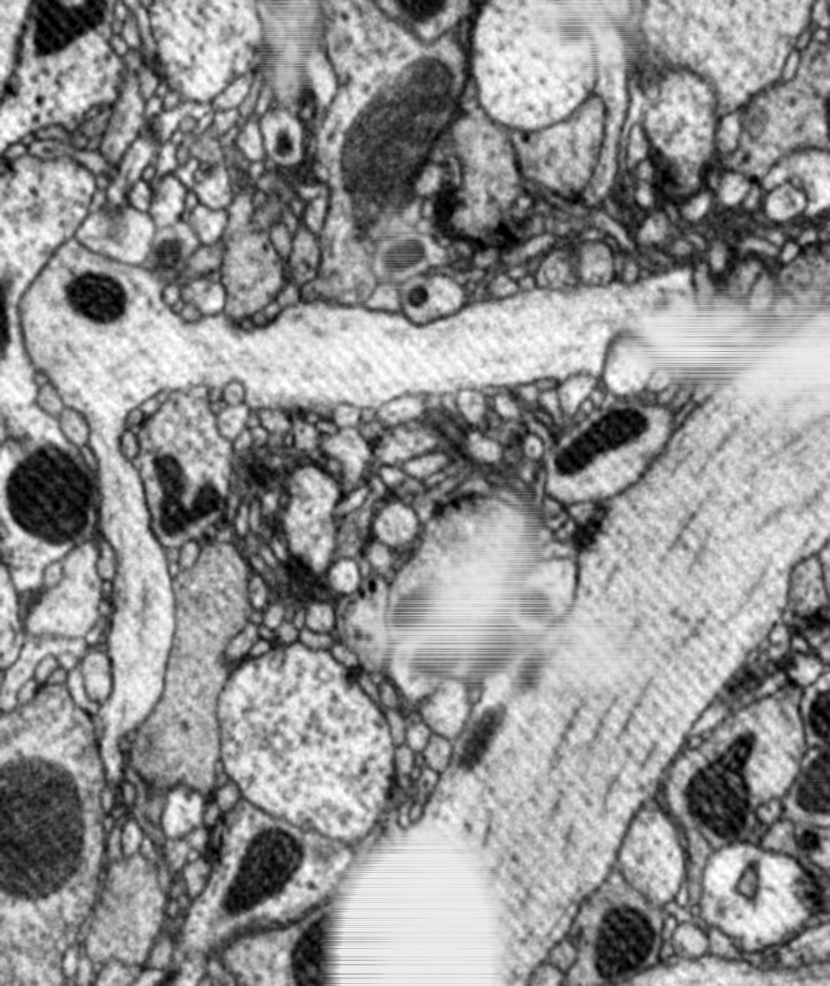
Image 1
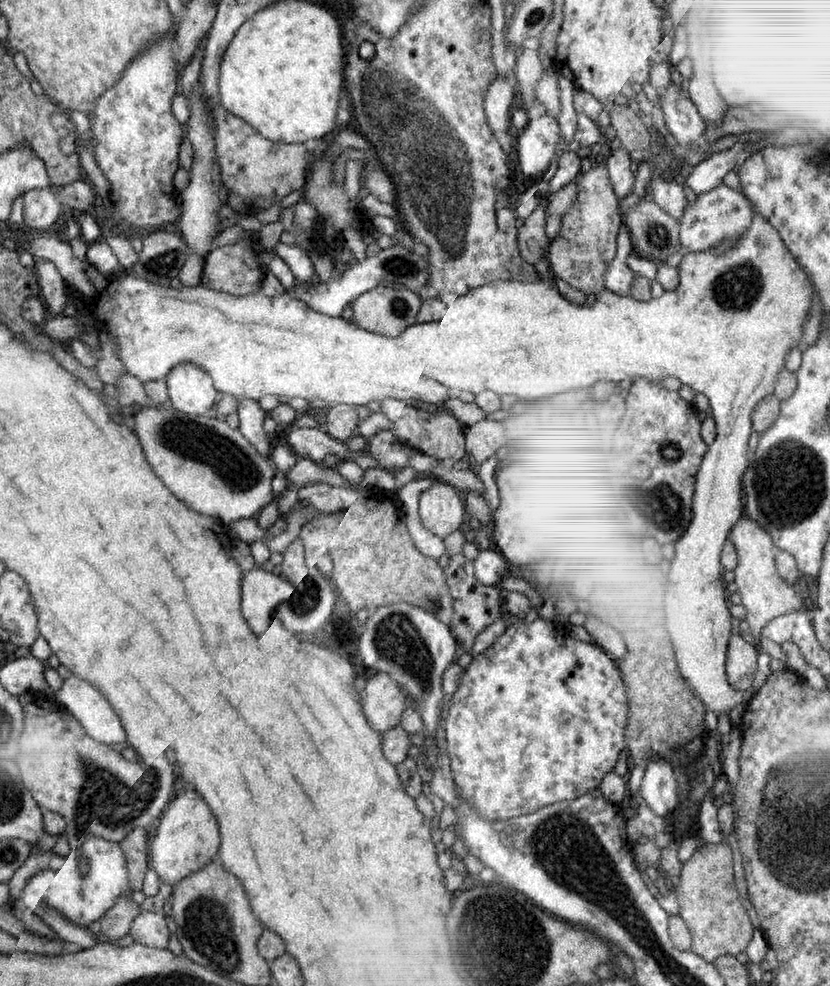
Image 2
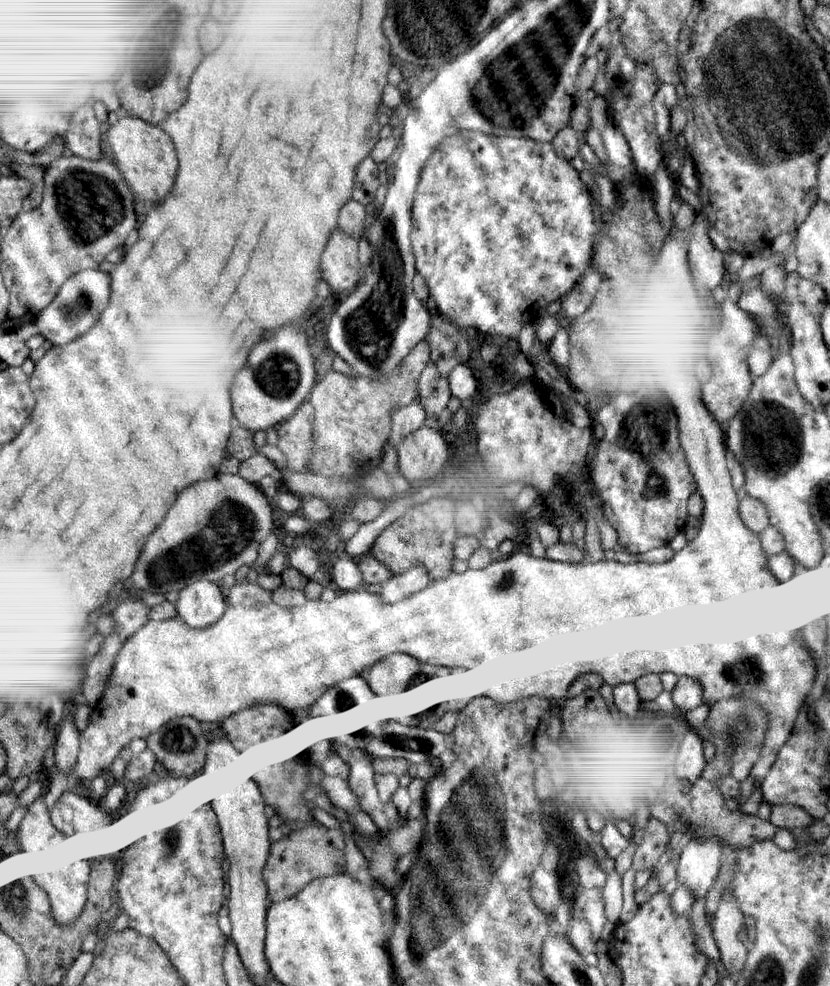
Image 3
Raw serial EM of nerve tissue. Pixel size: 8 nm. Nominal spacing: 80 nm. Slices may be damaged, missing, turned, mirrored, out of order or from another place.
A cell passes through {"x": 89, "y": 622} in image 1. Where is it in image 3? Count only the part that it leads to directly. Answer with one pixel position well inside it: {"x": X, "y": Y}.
{"x": 724, "y": 394}

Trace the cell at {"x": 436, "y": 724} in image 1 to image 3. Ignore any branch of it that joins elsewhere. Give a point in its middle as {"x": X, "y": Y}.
{"x": 341, "y": 267}

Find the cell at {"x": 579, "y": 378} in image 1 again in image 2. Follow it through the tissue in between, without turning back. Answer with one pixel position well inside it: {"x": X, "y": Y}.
{"x": 252, "y": 416}

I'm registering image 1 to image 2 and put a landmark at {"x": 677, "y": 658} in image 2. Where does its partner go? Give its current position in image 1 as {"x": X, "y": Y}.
{"x": 160, "y": 670}

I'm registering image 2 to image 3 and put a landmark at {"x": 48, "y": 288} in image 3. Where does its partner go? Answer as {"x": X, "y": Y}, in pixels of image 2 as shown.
{"x": 65, "y": 727}

